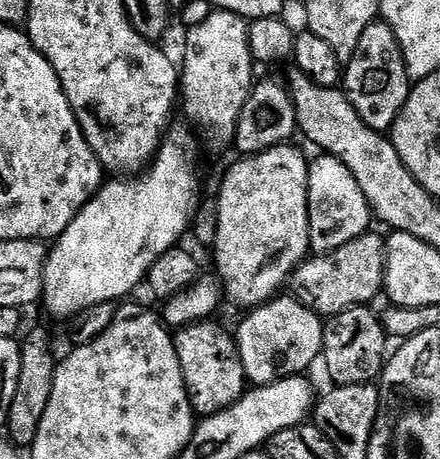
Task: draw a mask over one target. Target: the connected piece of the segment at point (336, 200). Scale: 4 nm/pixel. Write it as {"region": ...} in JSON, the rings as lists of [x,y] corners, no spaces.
{"region":[[[319,154],[316,160],[309,164],[309,234],[311,235],[311,252],[326,254],[336,252],[341,246],[349,246],[357,238],[368,235],[367,228],[373,224],[373,213],[361,186],[357,186],[357,178],[335,156]]]}

